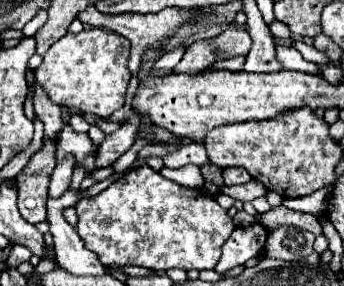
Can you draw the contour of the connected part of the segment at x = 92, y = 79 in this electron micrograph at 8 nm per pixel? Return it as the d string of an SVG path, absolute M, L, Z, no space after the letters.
M91 28L79 34L67 34L57 40L43 56L41 66L35 68L35 80L39 86L43 86L47 96L63 108L77 108L97 116L111 116L125 104L125 92L129 84L127 60L127 38L103 28Z

